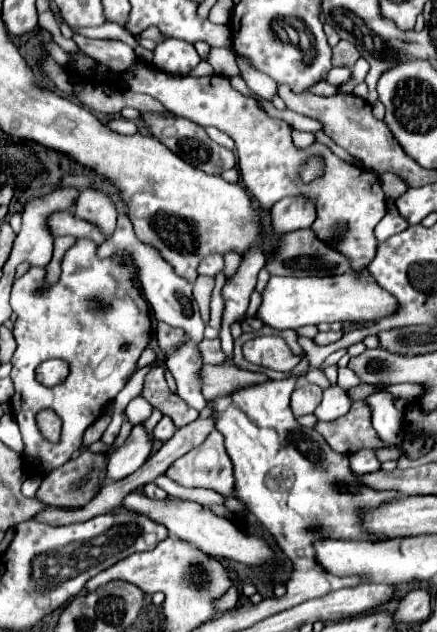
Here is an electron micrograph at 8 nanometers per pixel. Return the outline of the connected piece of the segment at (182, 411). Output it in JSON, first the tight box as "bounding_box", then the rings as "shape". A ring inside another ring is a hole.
{"bounding_box":[142,365,198,427],"shape":[[[160,365],[152,367],[150,373],[144,379],[144,389],[142,389],[142,397],[156,407],[158,411],[162,411],[162,415],[168,415],[176,427],[184,427],[192,421],[198,419],[198,411],[188,407],[178,395],[168,391],[166,385],[166,377],[164,377],[164,369]]]}

